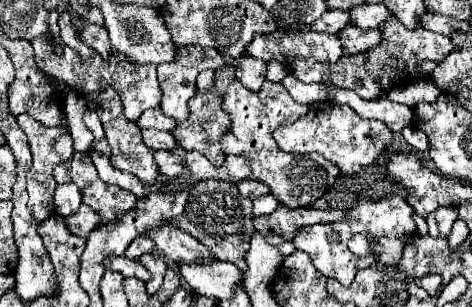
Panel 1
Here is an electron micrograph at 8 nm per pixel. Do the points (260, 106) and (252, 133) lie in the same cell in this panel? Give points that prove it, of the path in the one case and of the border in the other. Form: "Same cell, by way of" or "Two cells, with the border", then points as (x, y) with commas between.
Same cell, by way of (252, 120)

